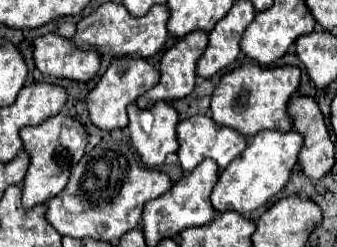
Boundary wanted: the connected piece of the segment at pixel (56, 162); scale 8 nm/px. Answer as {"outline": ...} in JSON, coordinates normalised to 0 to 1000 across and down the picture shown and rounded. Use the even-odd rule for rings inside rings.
{"outline":[[[163,462],[151,478],[139,478],[134,494],[110,502],[110,510],[80,510],[62,526],[62,567],[68,567],[68,599],[74,615],[92,632],[92,664],[80,688],[80,713],[68,729],[68,834],[92,842],[104,826],[128,826],[151,802],[163,802],[193,753],[199,753],[199,721],[211,704],[211,680],[228,672],[228,656],[240,648],[252,591],[258,591],[258,543],[246,526],[246,502],[228,494],[223,478],[199,470],[199,462]],[[181,518],[234,518],[246,543],[246,583],[228,607],[205,607],[193,591],[181,591],[175,559],[181,559]]]}

